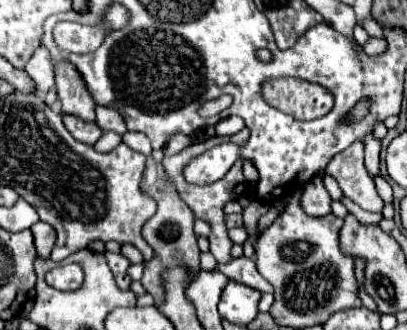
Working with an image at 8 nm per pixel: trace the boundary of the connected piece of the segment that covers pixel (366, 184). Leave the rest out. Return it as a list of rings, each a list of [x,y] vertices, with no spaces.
[[[352,143],[346,151],[338,153],[326,167],[326,173],[332,175],[344,195],[352,199],[356,205],[360,205],[366,211],[382,213],[384,201],[380,199],[374,181],[370,179],[366,167],[364,167],[364,143]]]

